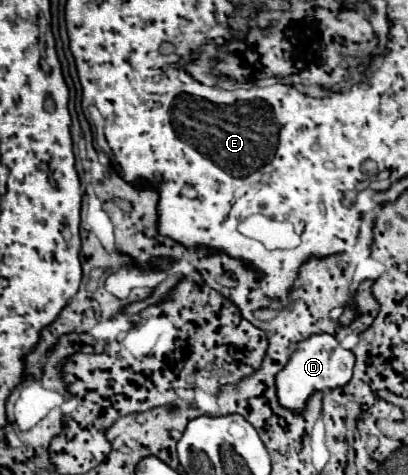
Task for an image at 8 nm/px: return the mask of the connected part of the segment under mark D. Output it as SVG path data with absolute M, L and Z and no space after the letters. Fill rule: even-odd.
M315 334L303 342L299 342L295 352L291 354L287 366L277 376L279 402L293 412L301 412L305 408L307 398L315 390L329 390L329 388L345 386L351 380L353 364L355 364L355 354L351 350L345 350L339 344L339 340L331 334Z

